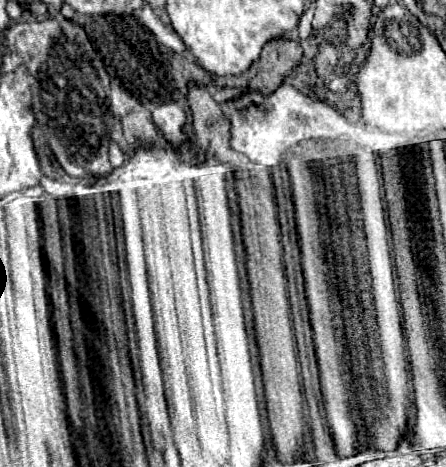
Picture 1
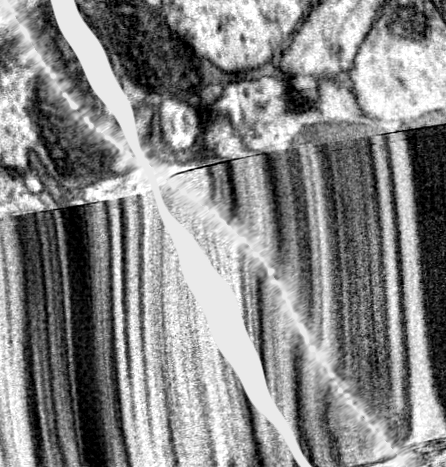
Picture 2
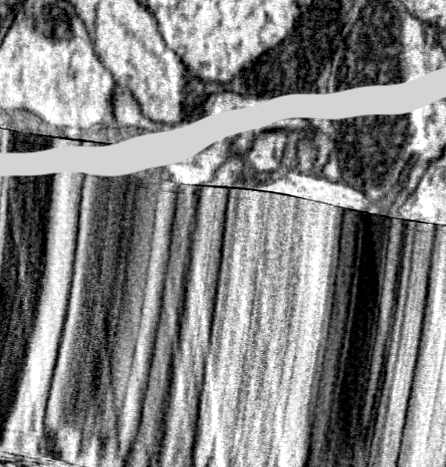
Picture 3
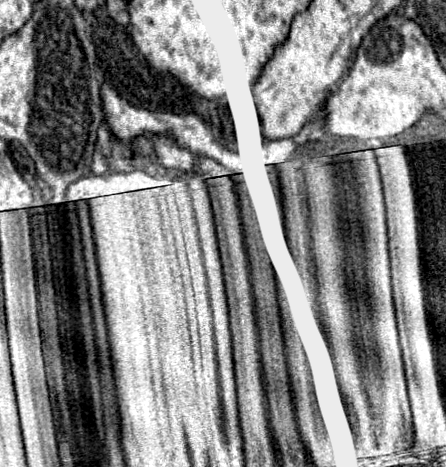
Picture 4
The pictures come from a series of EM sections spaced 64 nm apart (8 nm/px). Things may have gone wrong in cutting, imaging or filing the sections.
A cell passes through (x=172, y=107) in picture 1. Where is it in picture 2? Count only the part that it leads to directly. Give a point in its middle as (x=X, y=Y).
(x=180, y=125)

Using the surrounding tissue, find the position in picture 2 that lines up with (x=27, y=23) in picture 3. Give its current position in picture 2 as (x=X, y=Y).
(x=429, y=26)

